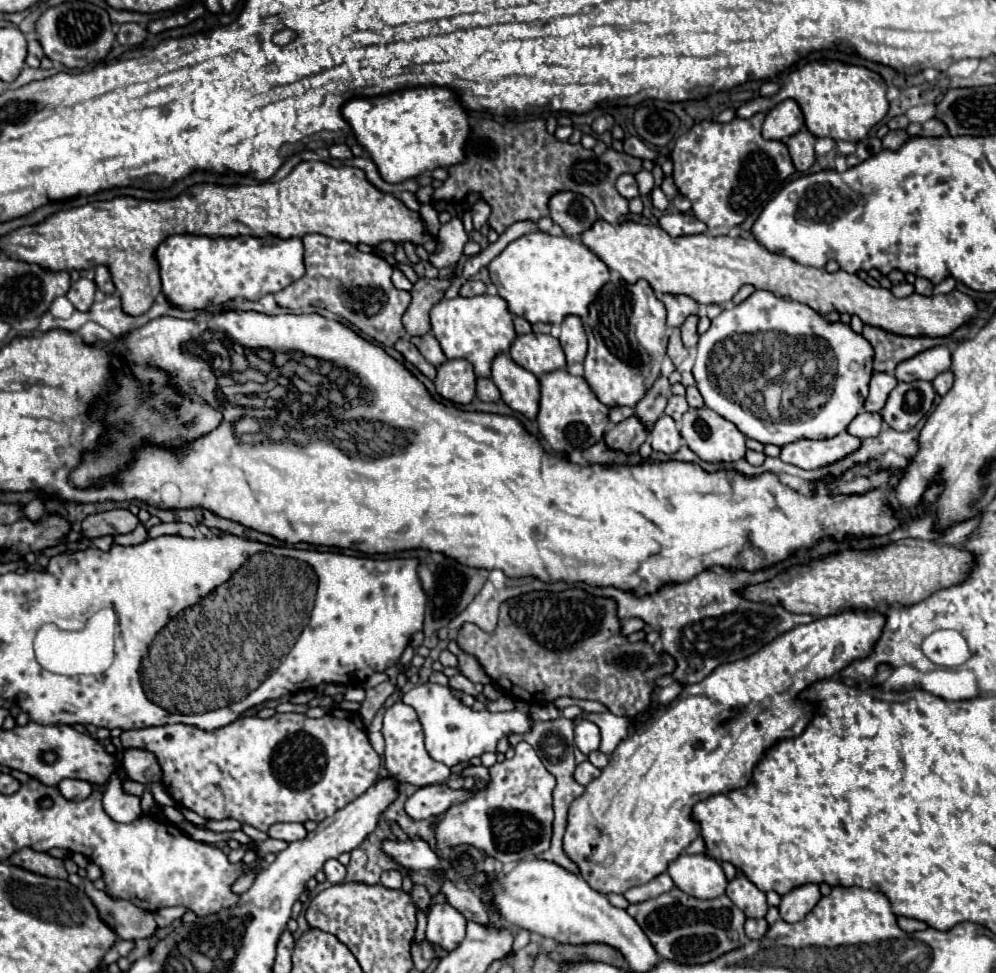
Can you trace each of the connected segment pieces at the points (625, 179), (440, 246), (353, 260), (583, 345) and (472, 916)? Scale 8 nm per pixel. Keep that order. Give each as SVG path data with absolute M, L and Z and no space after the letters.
M621 174L617 178L617 190L623 198L631 200L631 198L637 198L639 196L639 186L637 186L637 180L633 174Z
M453 218L451 222L439 228L437 248L429 256L429 264L435 268L445 268L445 266L455 268L463 254L465 242L467 242L467 234L463 230L463 222L461 218Z
M307 234L303 238L303 246L307 272L303 278L275 294L275 302L279 306L289 310L303 306L327 308L383 346L393 346L405 336L401 316L411 302L411 294L393 286L393 268L385 258L377 254L363 254L353 244L337 242L321 234Z
M567 316L563 320L559 342L565 350L565 356L567 356L569 364L583 362L583 358L587 354L587 336L585 336L583 324L577 316Z
M443 880L439 882L439 892L445 896L447 904L451 904L455 910L459 910L467 920L475 920L477 924L489 922L487 910L481 902L481 898L473 890L465 890L459 886L453 886L453 882Z

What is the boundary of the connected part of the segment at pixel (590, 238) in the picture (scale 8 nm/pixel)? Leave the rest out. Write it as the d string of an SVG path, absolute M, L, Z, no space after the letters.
M597 220L591 230L579 236L579 240L583 240L583 244L593 254L597 254L611 270L619 272L627 282L637 282L637 278L645 278L657 294L685 294L703 306L721 306L729 302L741 286L753 284L755 288L769 290L777 296L807 304L821 316L827 316L831 312L849 316L855 314L861 318L863 324L911 338L943 338L953 334L957 328L971 326L979 320L979 310L975 302L959 290L933 296L913 292L907 298L895 298L891 290L873 288L855 274L843 270L829 274L823 268L803 266L783 254L773 254L753 238L727 234L717 238L709 234L671 238L659 226L645 226L635 222L623 222L613 226L605 220Z

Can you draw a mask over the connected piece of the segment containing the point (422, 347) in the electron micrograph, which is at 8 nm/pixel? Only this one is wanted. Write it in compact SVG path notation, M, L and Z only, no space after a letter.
M431 332L425 334L425 336L411 338L411 342L417 346L417 350L425 356L425 360L427 360L429 364L441 366L441 364L447 360L445 354L443 354L443 350L441 350L441 346L439 346L439 342L437 342L437 338L435 338Z

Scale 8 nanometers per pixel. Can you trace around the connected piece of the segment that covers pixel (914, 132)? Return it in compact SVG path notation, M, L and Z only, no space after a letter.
M935 118L923 122L923 124L917 124L917 122L911 122L907 126L907 134L909 138L915 138L915 136L925 136L925 138L939 138L945 134L945 126L941 126L941 122L937 122Z

